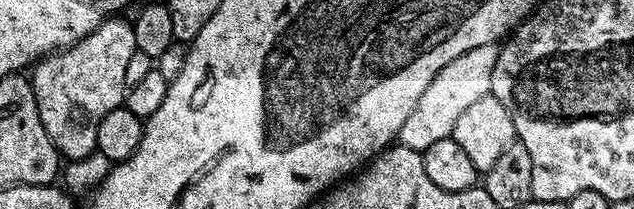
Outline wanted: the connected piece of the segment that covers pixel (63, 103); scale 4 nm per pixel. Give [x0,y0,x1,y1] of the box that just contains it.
[31,18,137,161]

